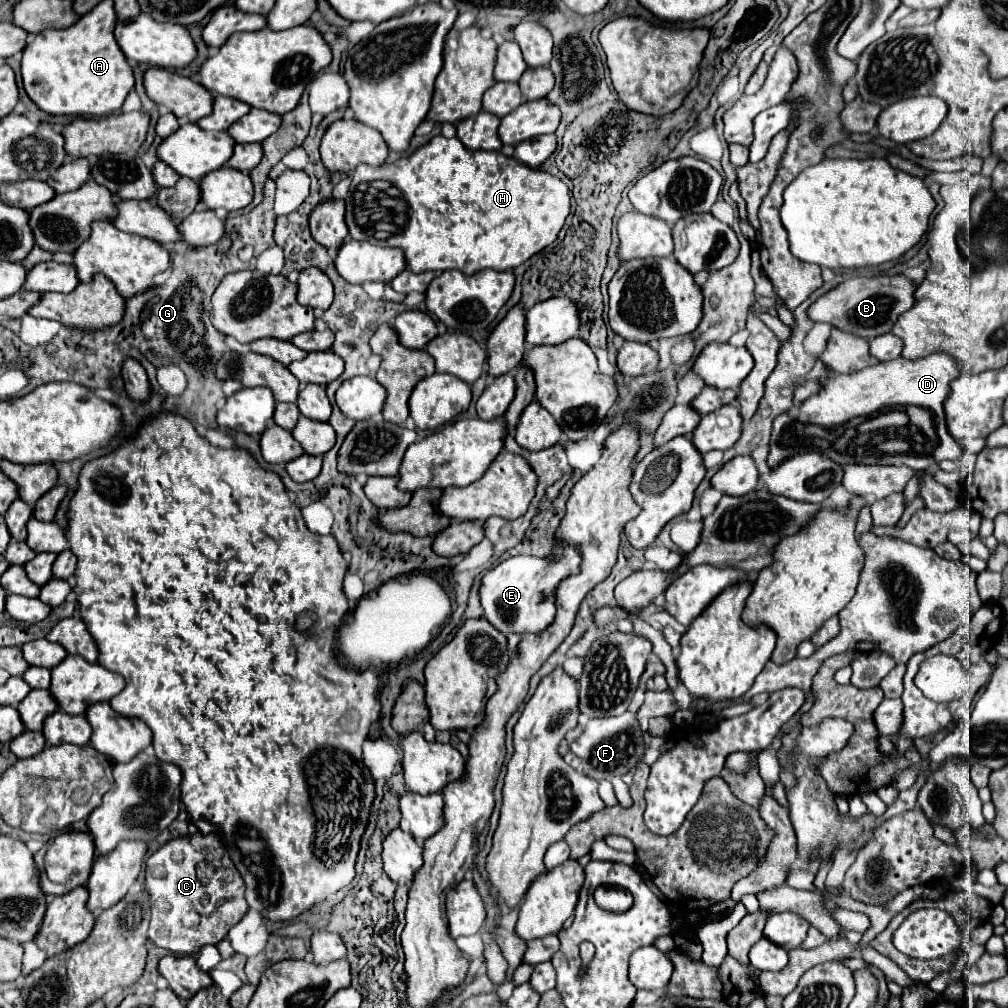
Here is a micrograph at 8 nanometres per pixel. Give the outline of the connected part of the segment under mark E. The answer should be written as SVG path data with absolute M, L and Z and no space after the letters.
M576 546L564 548L560 558L532 558L514 556L494 570L486 572L480 586L480 602L484 618L502 634L540 634L556 616L556 588L572 574L580 572L582 554Z

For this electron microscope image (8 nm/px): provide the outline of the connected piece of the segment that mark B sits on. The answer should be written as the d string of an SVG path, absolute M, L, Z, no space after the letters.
M902 274L892 278L890 276L850 278L838 284L834 290L824 294L822 298L818 298L808 310L808 316L814 322L828 322L836 328L844 328L846 332L872 340L876 336L888 334L892 326L896 324L898 316L916 304L914 290L916 290L914 282Z

